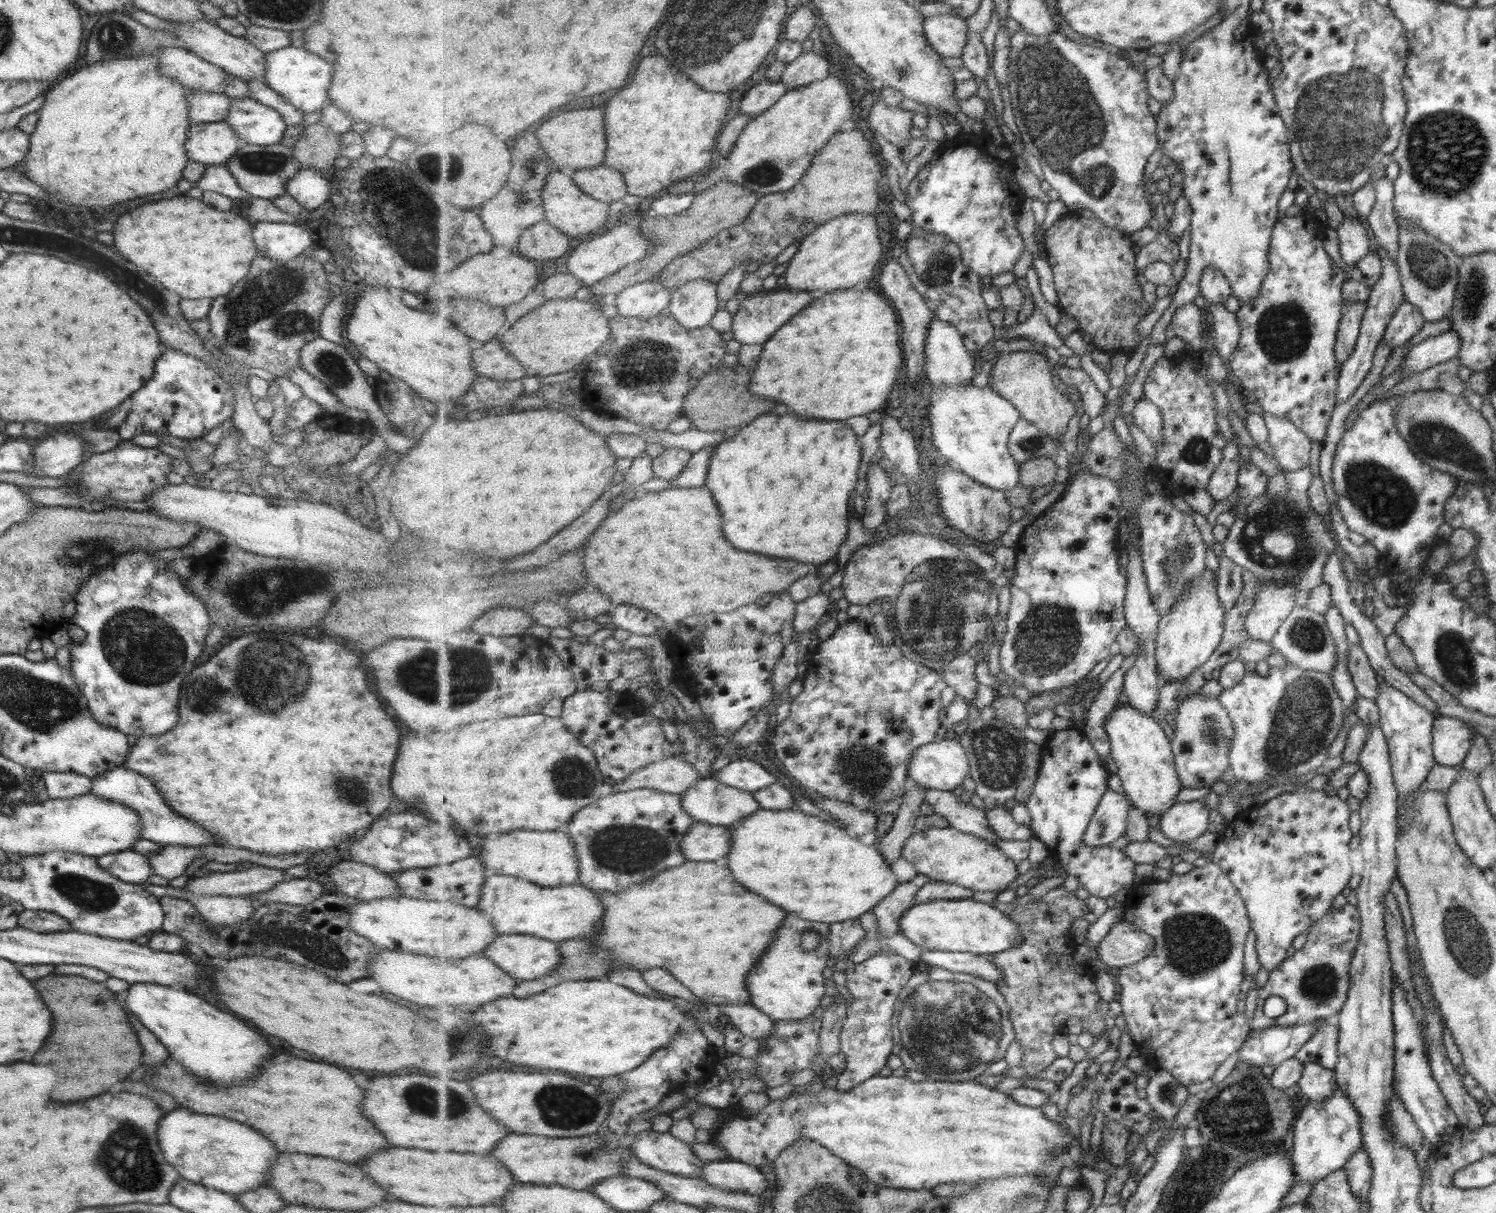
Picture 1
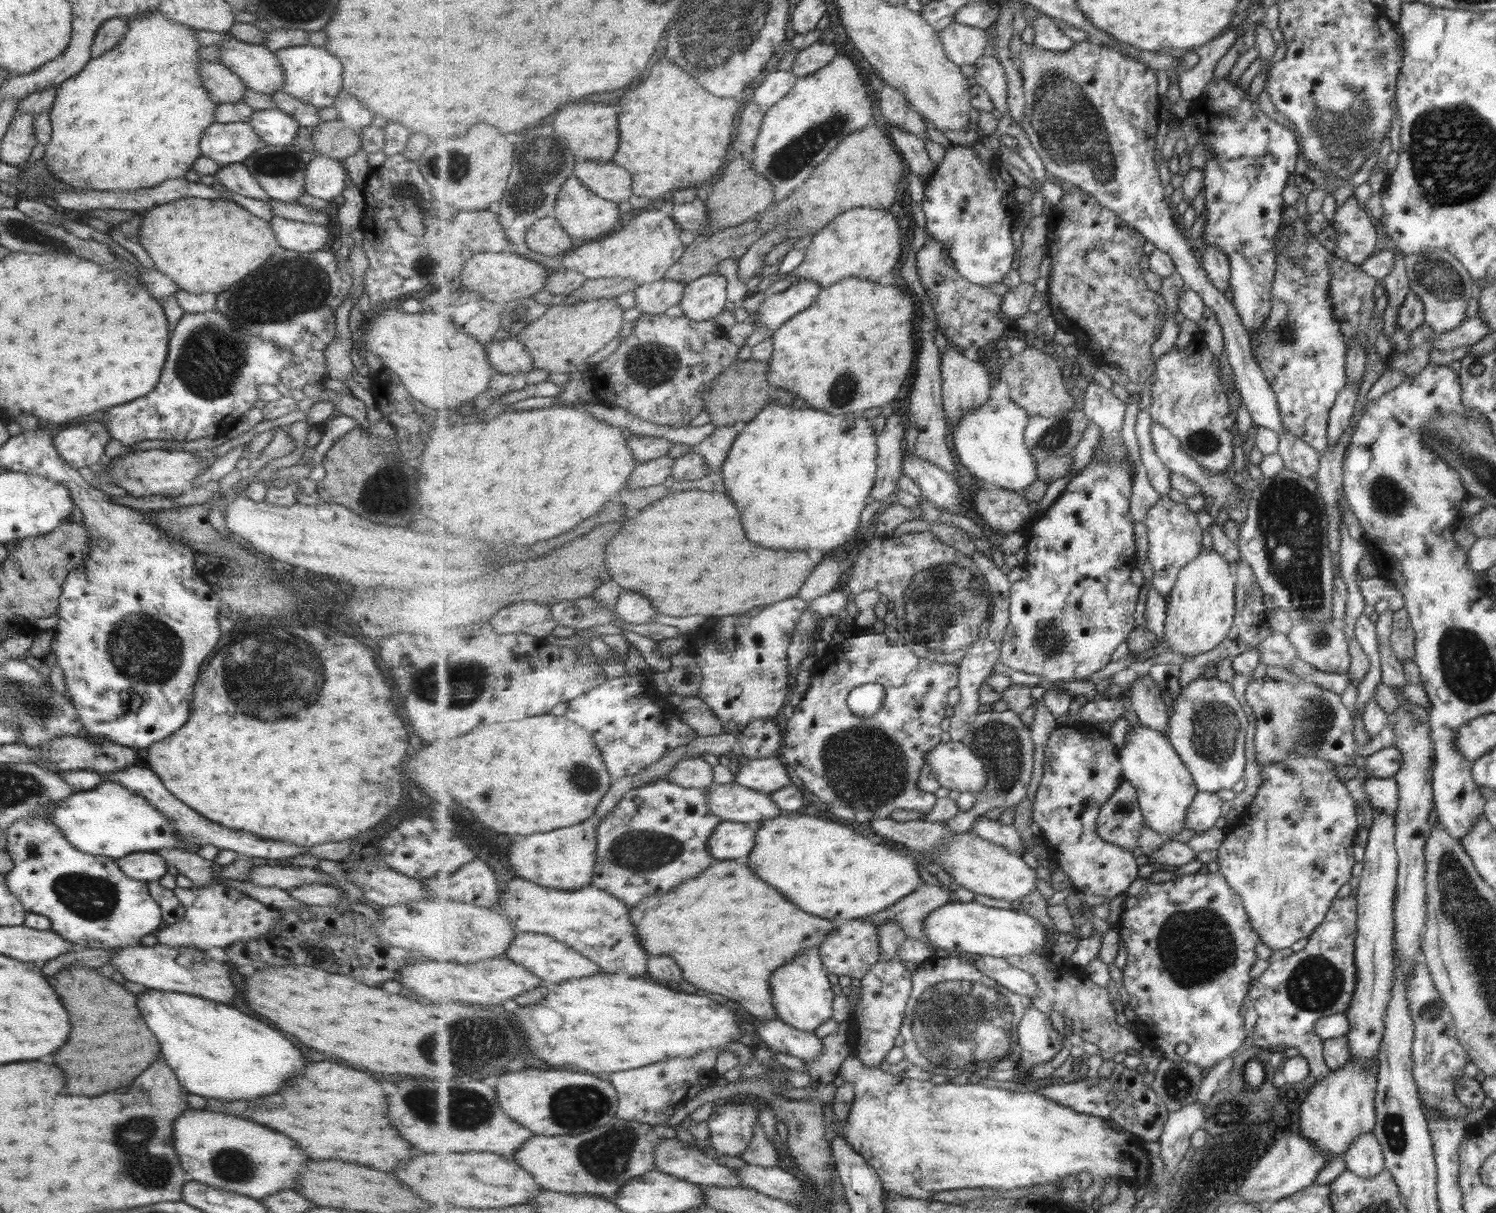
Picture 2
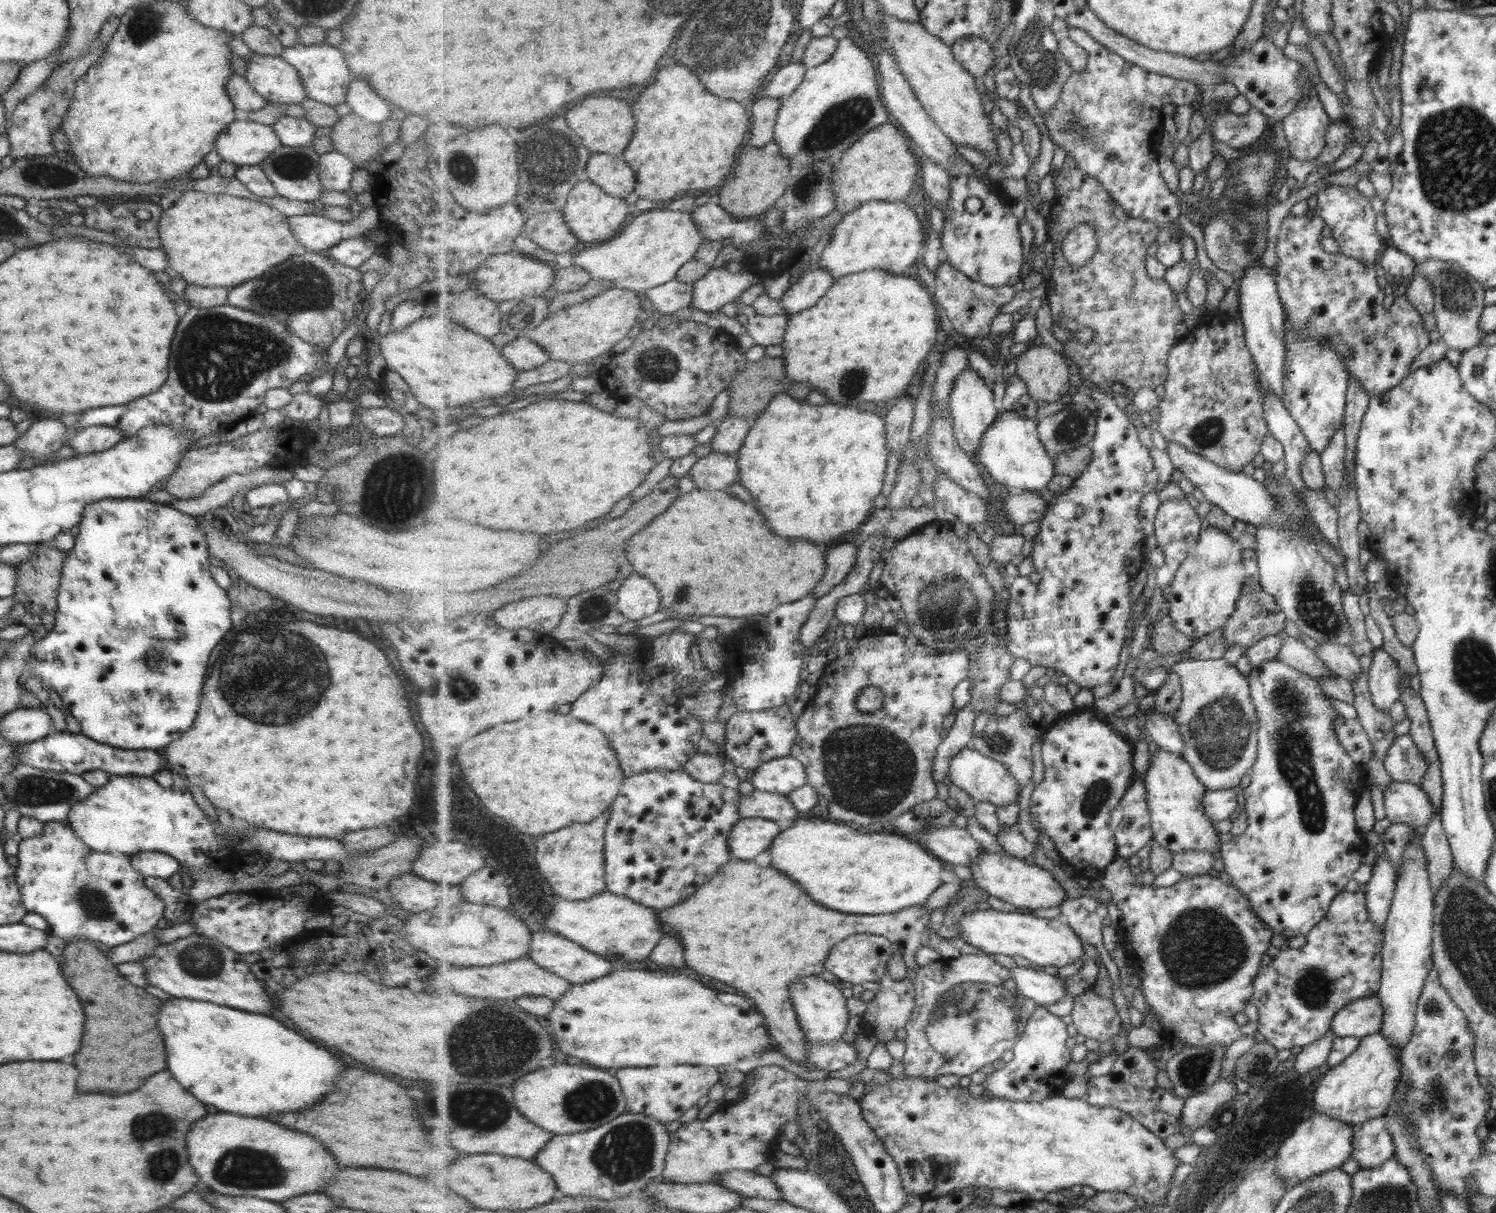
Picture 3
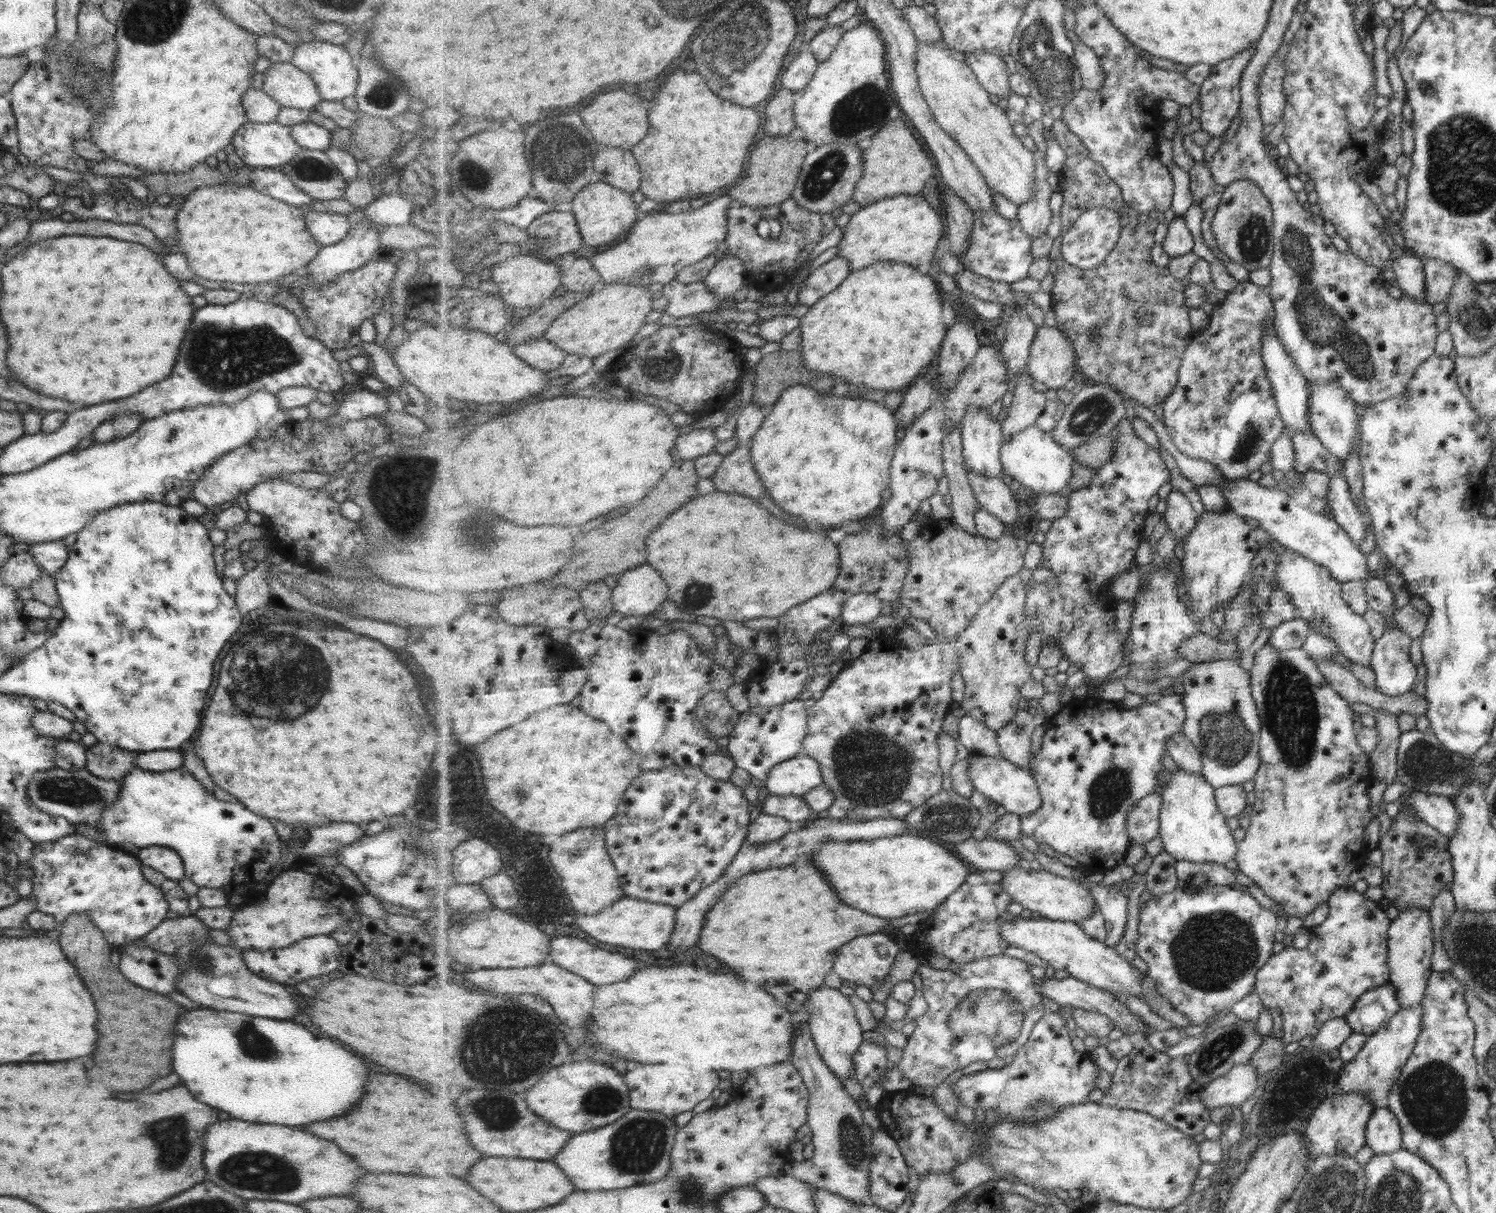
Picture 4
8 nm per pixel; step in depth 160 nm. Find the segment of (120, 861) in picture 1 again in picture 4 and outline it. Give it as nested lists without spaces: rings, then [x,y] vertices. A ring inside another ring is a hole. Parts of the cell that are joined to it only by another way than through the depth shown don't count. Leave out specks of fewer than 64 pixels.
[[[149,846],[139,849],[135,858],[141,866],[153,869],[169,881],[175,882],[184,876],[181,859],[173,850],[159,846]]]

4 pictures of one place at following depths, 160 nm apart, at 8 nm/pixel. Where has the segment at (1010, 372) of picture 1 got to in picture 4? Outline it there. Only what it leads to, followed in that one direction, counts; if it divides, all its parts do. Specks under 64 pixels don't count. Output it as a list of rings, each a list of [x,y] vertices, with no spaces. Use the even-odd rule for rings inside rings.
[[[1057,326],[1039,327],[1031,345],[1029,373],[1048,389],[1063,389],[1076,372],[1076,347]]]

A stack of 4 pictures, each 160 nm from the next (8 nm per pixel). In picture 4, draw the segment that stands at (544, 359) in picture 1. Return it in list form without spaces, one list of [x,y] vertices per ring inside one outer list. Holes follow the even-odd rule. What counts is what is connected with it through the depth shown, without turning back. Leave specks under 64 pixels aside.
[[[611,283],[601,285],[573,307],[562,312],[546,330],[543,338],[560,346],[569,355],[596,357],[606,352],[623,349],[641,330],[649,312],[653,311],[653,299],[658,294],[639,284]]]

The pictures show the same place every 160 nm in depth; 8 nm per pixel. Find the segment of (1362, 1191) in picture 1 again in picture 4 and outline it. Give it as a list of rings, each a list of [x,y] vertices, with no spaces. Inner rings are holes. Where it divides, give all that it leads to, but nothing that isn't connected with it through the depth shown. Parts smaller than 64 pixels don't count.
[[[1384,1105],[1375,1106],[1367,1119],[1364,1145],[1374,1154],[1389,1153],[1401,1149],[1401,1129],[1397,1119]]]

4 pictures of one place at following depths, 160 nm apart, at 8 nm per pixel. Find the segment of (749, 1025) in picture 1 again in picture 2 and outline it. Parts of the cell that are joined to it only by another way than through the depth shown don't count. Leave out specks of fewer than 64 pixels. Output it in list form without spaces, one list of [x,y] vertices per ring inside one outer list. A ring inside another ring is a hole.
[[[756,1018],[755,1023],[758,1023],[758,1029],[756,1030],[758,1036],[772,1051],[780,1051],[783,1054],[795,1056],[802,1061],[812,1061],[824,1051],[822,1038],[819,1038],[813,1031],[799,1030],[781,1019],[761,1021]]]

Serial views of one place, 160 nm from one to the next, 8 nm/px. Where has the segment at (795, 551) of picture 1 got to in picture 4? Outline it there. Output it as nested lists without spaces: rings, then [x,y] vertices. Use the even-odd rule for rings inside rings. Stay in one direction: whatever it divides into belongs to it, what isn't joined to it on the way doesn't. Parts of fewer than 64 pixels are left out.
[[[796,385],[789,388],[769,409],[767,420],[763,422],[763,425],[748,445],[752,449],[752,461],[756,467],[756,471],[763,481],[763,485],[767,486],[767,491],[769,491],[774,504],[781,506],[789,514],[803,516],[807,520],[817,520],[825,528],[831,530],[839,528],[841,524],[845,524],[846,522],[861,521],[877,514],[881,504],[883,504],[883,492],[890,489],[891,486],[890,468],[896,453],[895,444],[897,444],[897,430],[899,430],[899,427],[895,412],[887,408],[882,400],[837,398],[837,396],[827,396],[827,393],[823,394],[821,391],[817,391],[817,389],[811,387]]]

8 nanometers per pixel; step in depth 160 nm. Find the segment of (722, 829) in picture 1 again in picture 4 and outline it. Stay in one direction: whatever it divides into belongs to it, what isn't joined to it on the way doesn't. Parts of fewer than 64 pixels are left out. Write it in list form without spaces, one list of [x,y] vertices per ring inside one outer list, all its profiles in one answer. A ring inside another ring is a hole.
[[[763,814],[749,824],[746,842],[751,844],[767,843],[780,840],[789,834],[792,822],[774,814]]]

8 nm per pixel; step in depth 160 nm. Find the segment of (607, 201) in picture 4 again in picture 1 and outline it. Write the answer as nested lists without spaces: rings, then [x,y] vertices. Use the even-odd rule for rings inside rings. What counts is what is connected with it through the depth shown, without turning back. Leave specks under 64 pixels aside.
[[[553,170],[549,174],[542,190],[542,197],[544,198],[546,221],[570,237],[581,236],[581,234],[589,235],[589,232],[597,235],[604,231],[601,228],[611,226],[609,224],[611,222],[609,203],[585,194],[585,191],[577,186],[572,176],[563,174],[560,170]]]

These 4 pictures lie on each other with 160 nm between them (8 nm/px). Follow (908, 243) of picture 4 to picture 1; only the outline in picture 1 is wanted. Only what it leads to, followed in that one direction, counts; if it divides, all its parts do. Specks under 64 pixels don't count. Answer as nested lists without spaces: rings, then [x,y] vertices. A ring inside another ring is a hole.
[[[849,213],[828,220],[815,232],[808,234],[799,244],[797,252],[788,261],[784,278],[790,290],[805,290],[813,299],[823,297],[827,293],[841,288],[856,289],[863,287],[866,282],[875,278],[875,266],[883,258],[883,244],[879,236],[879,226],[874,213]]]

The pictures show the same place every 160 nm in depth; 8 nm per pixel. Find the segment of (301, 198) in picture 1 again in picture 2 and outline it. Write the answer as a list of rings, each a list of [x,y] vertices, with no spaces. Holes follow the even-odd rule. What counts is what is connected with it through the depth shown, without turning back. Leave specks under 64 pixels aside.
[[[316,155],[307,163],[303,177],[303,190],[311,196],[331,201],[347,184],[342,162],[327,156]]]

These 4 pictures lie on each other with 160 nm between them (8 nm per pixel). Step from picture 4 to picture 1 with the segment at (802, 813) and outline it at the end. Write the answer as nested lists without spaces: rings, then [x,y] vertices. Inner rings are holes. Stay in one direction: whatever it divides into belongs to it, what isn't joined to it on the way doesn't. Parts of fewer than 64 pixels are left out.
[[[713,776],[708,779],[702,778],[697,784],[690,786],[682,794],[682,807],[697,821],[729,827],[742,818],[763,809],[760,802],[753,796],[753,792],[729,786]]]

